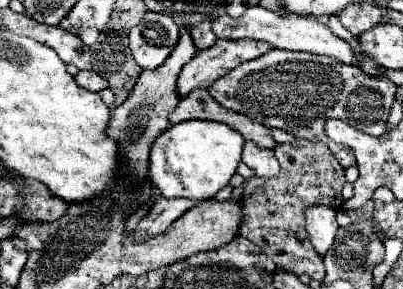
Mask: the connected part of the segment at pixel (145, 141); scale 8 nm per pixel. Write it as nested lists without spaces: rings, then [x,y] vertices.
[[[180,28],[180,42],[176,44],[176,50],[168,56],[168,62],[160,66],[160,70],[142,70],[138,76],[138,82],[130,96],[112,112],[112,120],[108,126],[108,136],[116,138],[120,142],[120,162],[122,170],[128,172],[130,178],[144,180],[146,170],[148,170],[148,156],[150,156],[150,146],[156,136],[160,136],[168,128],[168,114],[176,108],[180,102],[180,94],[176,94],[176,80],[182,70],[182,66],[196,56],[196,46],[190,36],[190,30]]]

